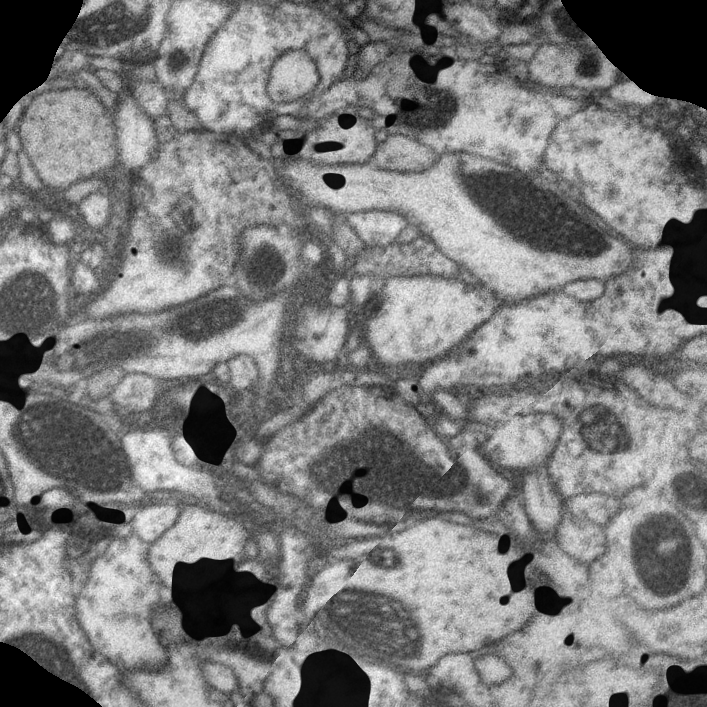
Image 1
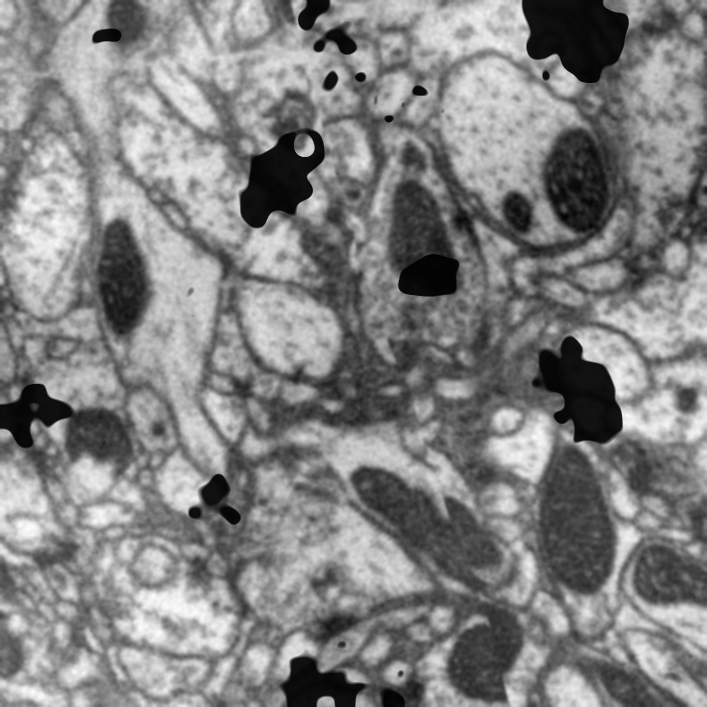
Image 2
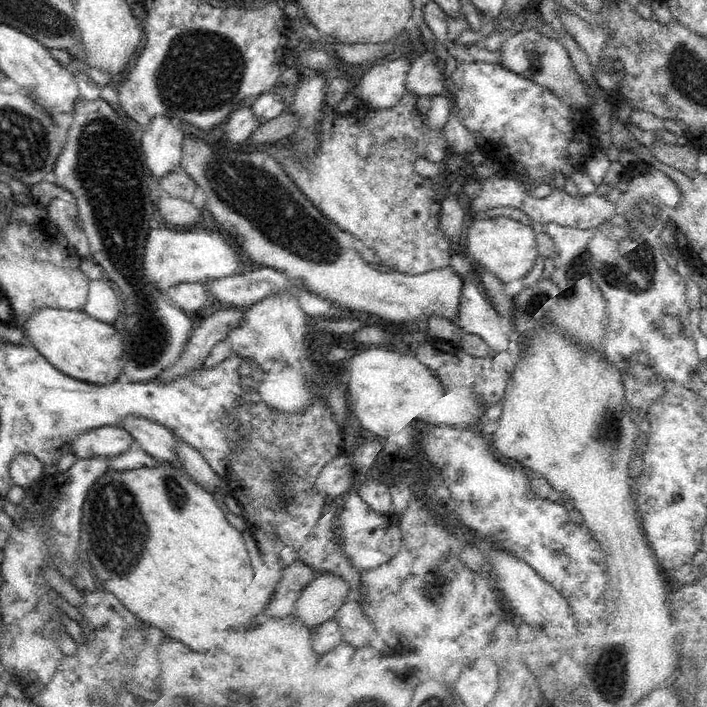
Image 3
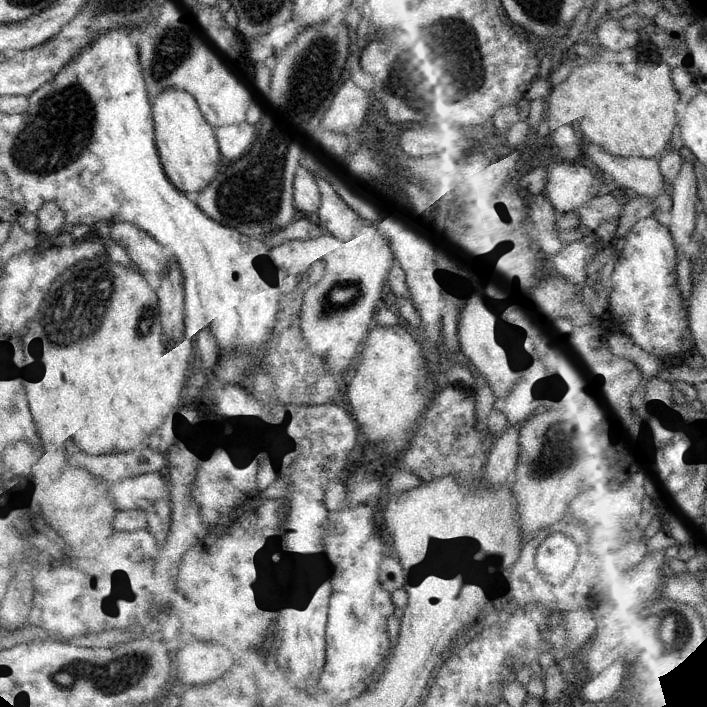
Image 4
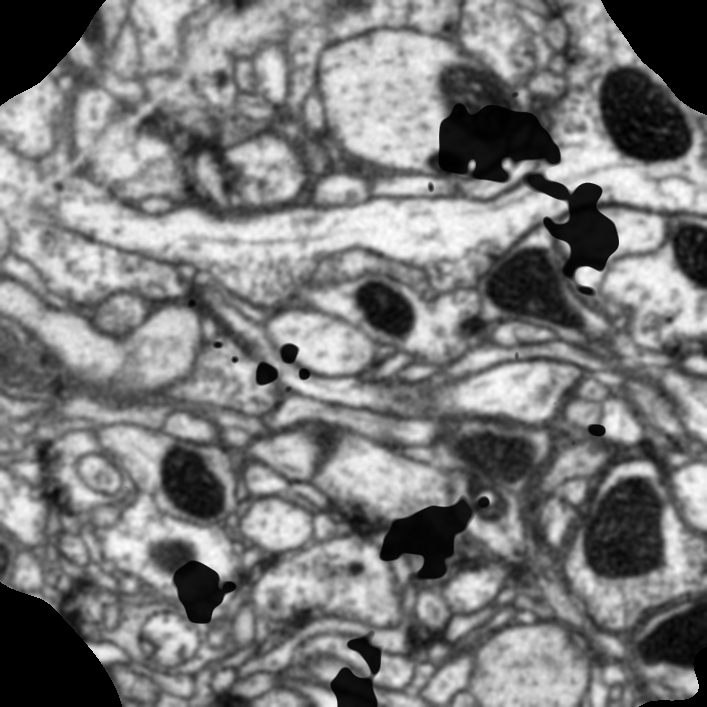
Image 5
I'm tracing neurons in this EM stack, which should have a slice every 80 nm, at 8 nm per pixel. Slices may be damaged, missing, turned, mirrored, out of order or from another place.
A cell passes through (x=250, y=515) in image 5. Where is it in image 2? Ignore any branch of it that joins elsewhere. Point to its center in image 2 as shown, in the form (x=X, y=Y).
(x=180, y=489)

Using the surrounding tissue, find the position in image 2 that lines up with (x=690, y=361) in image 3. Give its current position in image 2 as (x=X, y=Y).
(x=32, y=338)

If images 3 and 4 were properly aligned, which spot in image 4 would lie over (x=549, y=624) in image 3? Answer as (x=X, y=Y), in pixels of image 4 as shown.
(x=299, y=676)

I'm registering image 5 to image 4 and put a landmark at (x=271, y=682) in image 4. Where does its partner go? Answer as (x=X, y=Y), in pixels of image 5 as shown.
(x=52, y=177)

